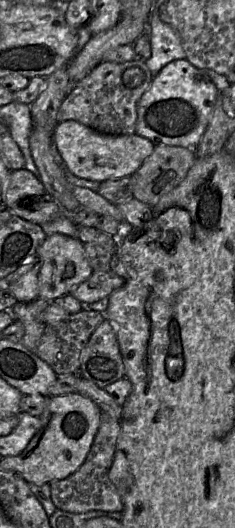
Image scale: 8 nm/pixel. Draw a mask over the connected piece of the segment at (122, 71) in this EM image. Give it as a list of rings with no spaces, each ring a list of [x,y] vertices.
[[[143,61],[100,62],[82,81],[76,84],[63,100],[57,121],[78,121],[104,134],[133,134],[137,105],[150,87],[153,76]]]

